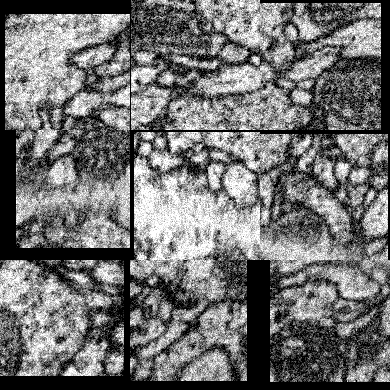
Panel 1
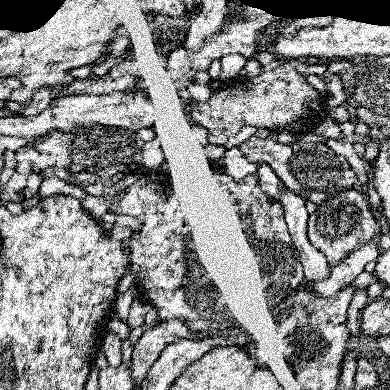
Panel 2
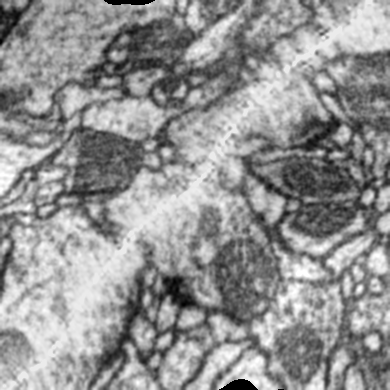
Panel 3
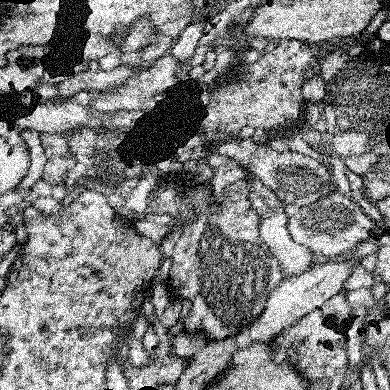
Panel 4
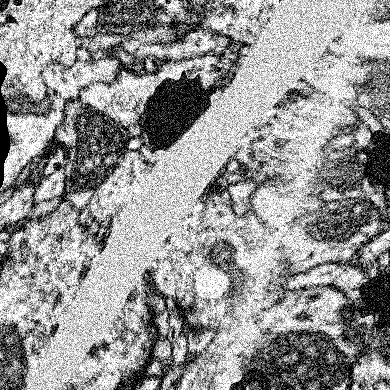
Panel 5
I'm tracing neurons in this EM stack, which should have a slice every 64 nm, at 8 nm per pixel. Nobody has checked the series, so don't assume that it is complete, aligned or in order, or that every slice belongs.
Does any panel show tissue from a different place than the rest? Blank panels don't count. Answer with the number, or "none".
none

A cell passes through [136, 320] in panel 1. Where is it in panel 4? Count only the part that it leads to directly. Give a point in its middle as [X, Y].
[139, 356]

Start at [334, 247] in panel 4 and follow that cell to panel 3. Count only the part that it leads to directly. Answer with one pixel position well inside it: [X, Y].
[321, 227]

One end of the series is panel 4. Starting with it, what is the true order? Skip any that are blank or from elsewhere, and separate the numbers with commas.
4, 2, 3, 5, 1

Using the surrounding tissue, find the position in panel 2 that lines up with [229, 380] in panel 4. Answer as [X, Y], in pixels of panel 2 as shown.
[207, 376]

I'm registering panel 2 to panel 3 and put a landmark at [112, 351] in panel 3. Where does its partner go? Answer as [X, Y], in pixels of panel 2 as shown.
[87, 365]

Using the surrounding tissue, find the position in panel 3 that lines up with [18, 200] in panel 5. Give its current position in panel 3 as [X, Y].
[18, 201]

